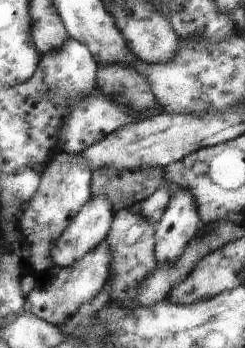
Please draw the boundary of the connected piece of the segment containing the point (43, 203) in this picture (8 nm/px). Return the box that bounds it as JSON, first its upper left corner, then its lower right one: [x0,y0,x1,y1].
[21,154,93,275]

